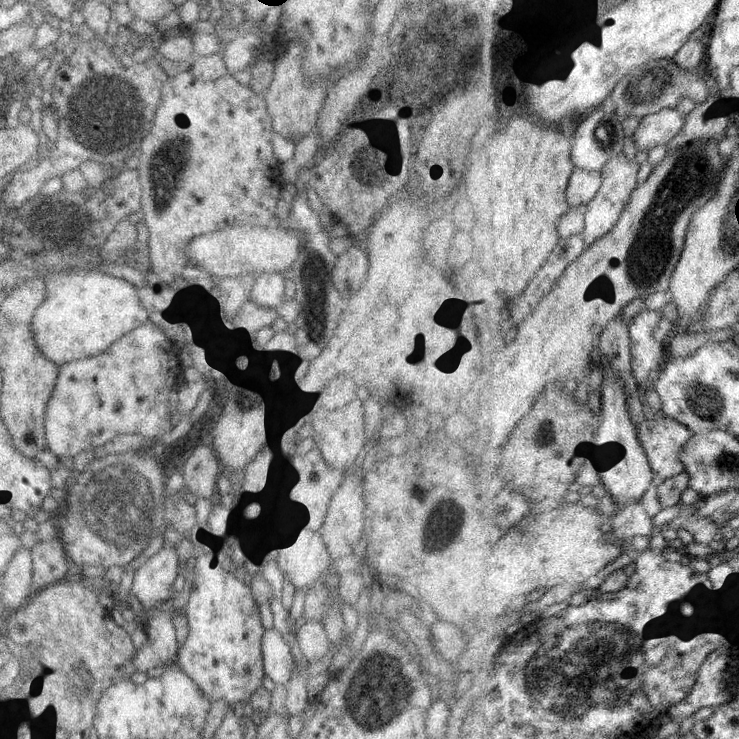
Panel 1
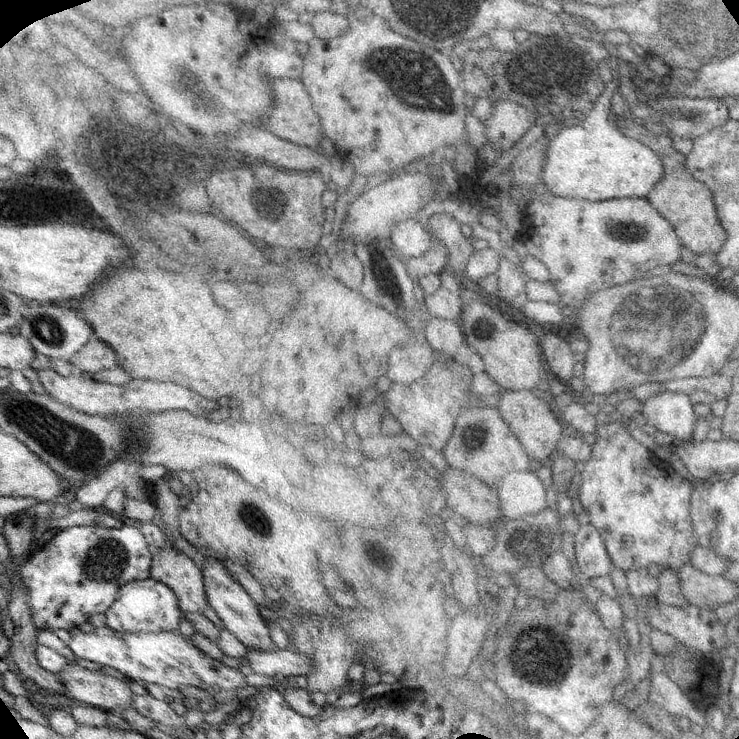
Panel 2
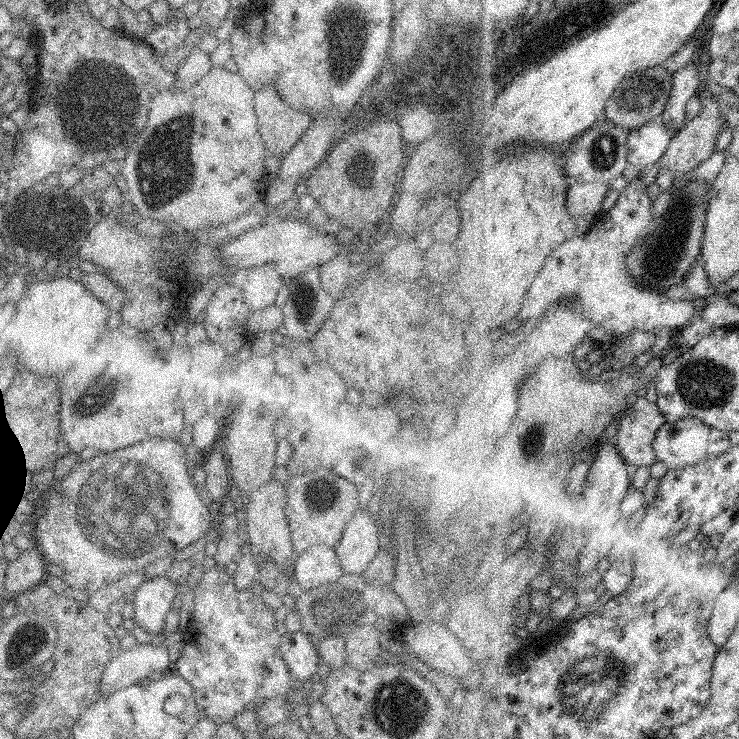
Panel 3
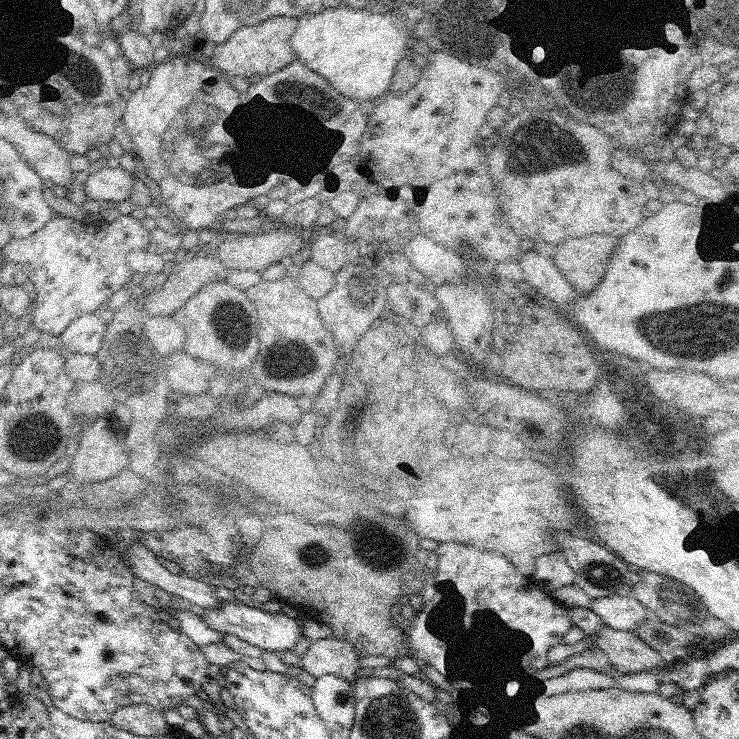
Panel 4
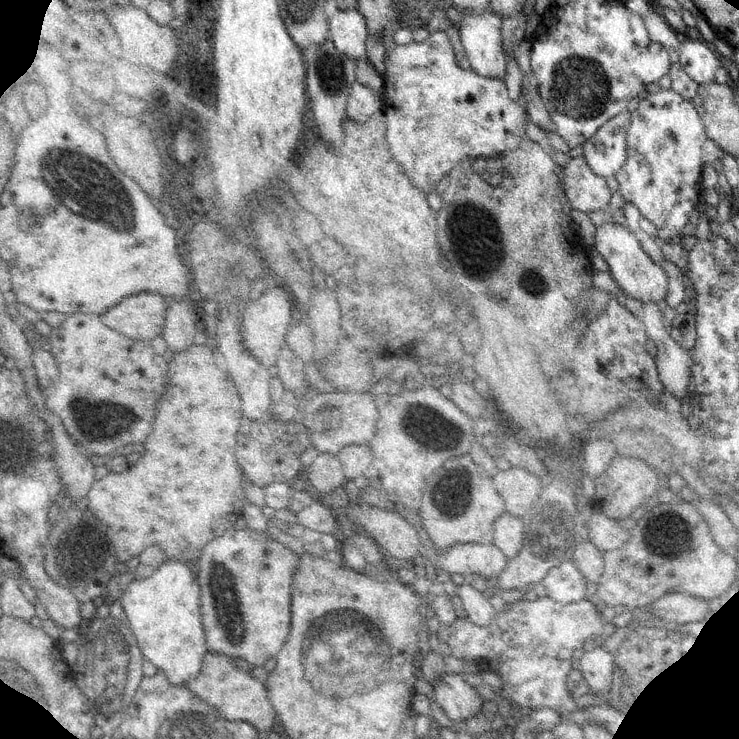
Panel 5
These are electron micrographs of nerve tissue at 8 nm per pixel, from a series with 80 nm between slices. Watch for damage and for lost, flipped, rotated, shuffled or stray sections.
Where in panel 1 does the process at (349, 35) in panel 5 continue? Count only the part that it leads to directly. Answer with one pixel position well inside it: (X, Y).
(663, 127)

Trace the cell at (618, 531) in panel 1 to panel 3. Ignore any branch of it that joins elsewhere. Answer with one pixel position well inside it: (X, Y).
(599, 546)

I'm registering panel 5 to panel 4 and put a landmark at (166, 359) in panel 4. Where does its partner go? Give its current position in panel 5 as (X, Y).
(519, 512)

